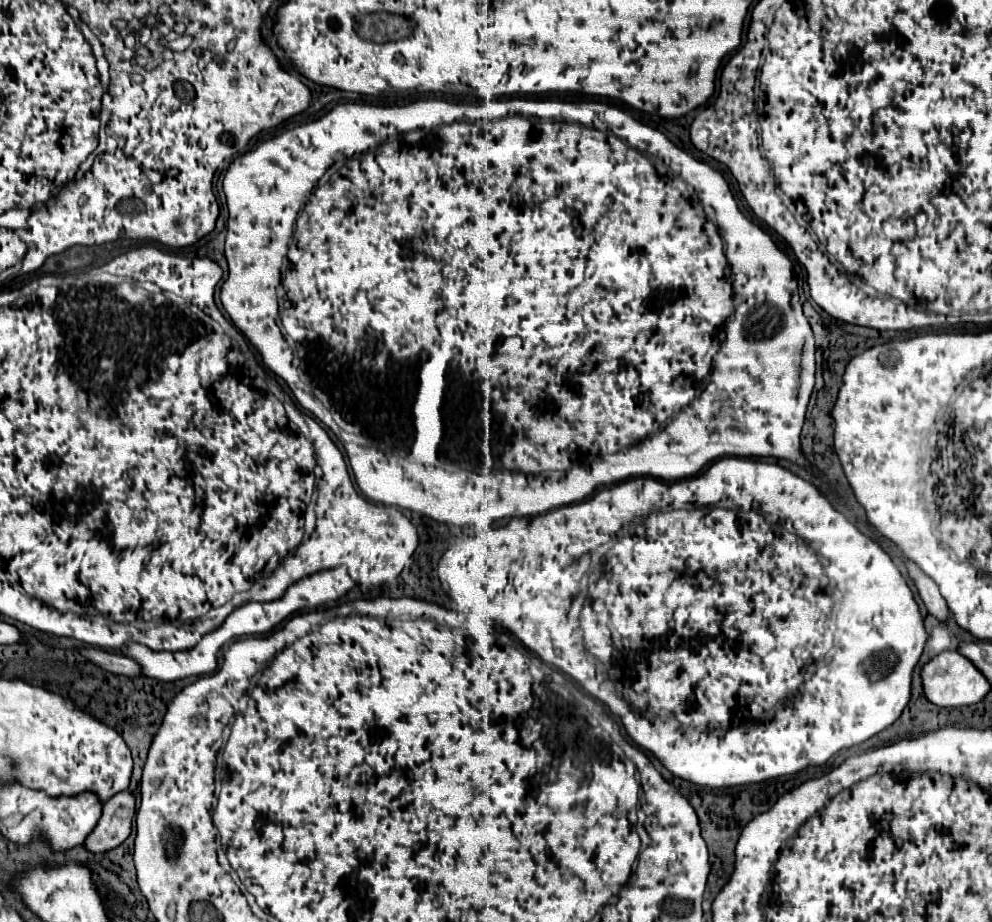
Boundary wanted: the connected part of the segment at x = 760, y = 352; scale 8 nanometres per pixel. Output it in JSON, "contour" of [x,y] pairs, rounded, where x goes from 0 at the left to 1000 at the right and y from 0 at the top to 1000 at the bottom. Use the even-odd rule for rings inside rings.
{"contour":[[[424,106],[414,111],[414,113],[408,113],[408,115],[376,115],[376,113],[348,111],[348,113],[338,115],[326,128],[316,130],[316,132],[305,134],[305,137],[299,137],[295,141],[289,141],[289,143],[285,143],[285,145],[281,145],[273,152],[267,152],[257,163],[253,163],[249,167],[241,169],[239,174],[235,174],[235,178],[231,180],[231,184],[225,193],[225,208],[227,208],[229,226],[231,226],[229,258],[227,258],[227,280],[229,280],[229,286],[231,286],[231,299],[223,310],[225,334],[231,341],[231,345],[235,347],[235,351],[261,380],[261,384],[265,386],[267,397],[273,399],[279,408],[283,408],[289,414],[289,419],[293,421],[293,425],[299,425],[301,438],[305,443],[309,443],[311,447],[316,447],[316,451],[320,451],[328,462],[332,462],[338,469],[338,473],[346,479],[348,490],[352,495],[354,510],[358,514],[358,523],[360,523],[362,531],[376,544],[410,551],[410,553],[422,555],[426,560],[432,560],[441,566],[451,566],[451,568],[461,568],[461,570],[471,570],[471,568],[479,568],[479,566],[497,568],[497,566],[501,566],[505,562],[511,562],[511,560],[515,560],[515,562],[519,562],[519,560],[521,562],[537,560],[537,557],[553,555],[553,553],[564,551],[564,549],[584,544],[584,542],[596,538],[596,534],[600,529],[614,527],[614,525],[620,525],[620,523],[626,523],[626,521],[632,521],[632,518],[644,518],[644,516],[654,516],[654,514],[656,514],[656,518],[664,518],[664,521],[695,518],[695,516],[701,516],[717,499],[729,497],[729,495],[745,495],[745,497],[781,495],[781,497],[793,497],[793,499],[811,503],[811,497],[809,497],[807,486],[805,486],[805,471],[807,471],[807,464],[809,464],[809,458],[811,458],[811,445],[814,445],[816,427],[818,427],[820,416],[822,416],[822,408],[820,408],[820,401],[818,401],[818,406],[811,408],[811,412],[807,412],[807,393],[809,393],[811,375],[818,377],[818,382],[822,384],[822,369],[820,369],[820,358],[818,358],[818,354],[816,354],[816,349],[814,349],[814,345],[809,343],[809,336],[807,336],[805,310],[803,302],[799,297],[797,282],[785,271],[776,254],[768,245],[753,236],[746,229],[737,206],[735,206],[735,200],[721,182],[700,171],[694,165],[689,165],[670,145],[666,145],[664,141],[660,141],[660,139],[649,134],[642,128],[640,129],[632,120],[602,108],[576,111],[517,106],[517,108],[484,111],[480,115],[479,113],[451,111],[451,108],[444,106]],[[328,187],[332,189],[332,193],[326,200],[320,200],[320,195]],[[713,228],[721,230],[721,239],[713,232]],[[287,275],[289,275],[289,295],[287,295],[287,304],[285,304],[287,321],[285,321],[283,338],[279,338],[277,312],[281,310],[283,286],[285,286]],[[737,338],[741,338],[743,354],[747,354],[747,358],[749,358],[747,362],[733,362]],[[281,354],[287,356],[291,373],[285,367]],[[293,380],[297,382],[297,393],[305,395],[307,408],[301,403],[301,399],[297,395],[293,395]],[[334,449],[338,453],[346,453],[348,458],[356,460],[358,471],[364,473],[362,477],[358,480],[352,479],[354,475],[348,471],[348,466],[344,466],[338,460]],[[364,460],[376,462],[376,469],[360,466]],[[578,505],[584,505],[584,512],[576,512]]]}

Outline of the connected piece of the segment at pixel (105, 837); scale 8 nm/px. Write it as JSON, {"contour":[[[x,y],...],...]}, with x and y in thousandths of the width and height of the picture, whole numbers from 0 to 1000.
{"contour":[[[132,857],[118,859],[104,872],[104,885],[100,887],[96,900],[88,907],[86,918],[92,924],[108,924],[124,915],[132,905],[132,894],[136,887],[136,861]]]}

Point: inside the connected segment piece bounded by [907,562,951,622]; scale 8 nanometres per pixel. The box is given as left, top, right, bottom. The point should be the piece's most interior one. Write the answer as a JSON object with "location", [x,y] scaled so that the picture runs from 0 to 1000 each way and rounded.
{"location":[941,651]}

